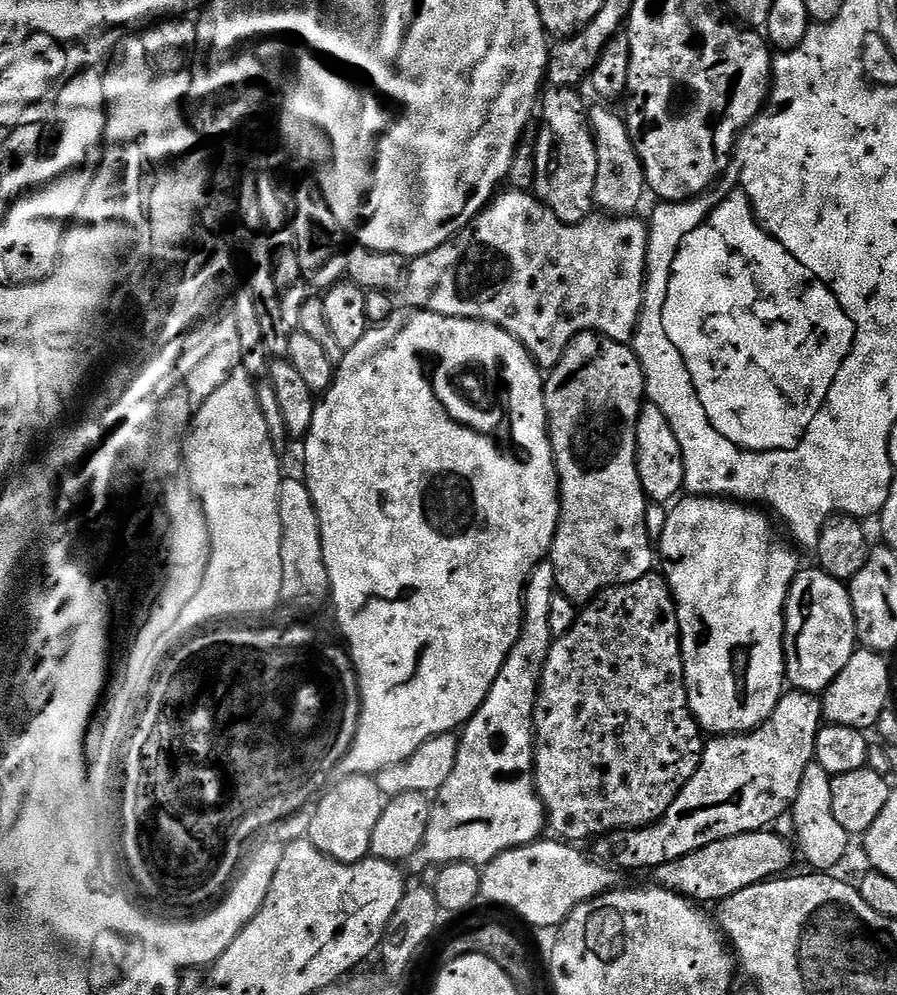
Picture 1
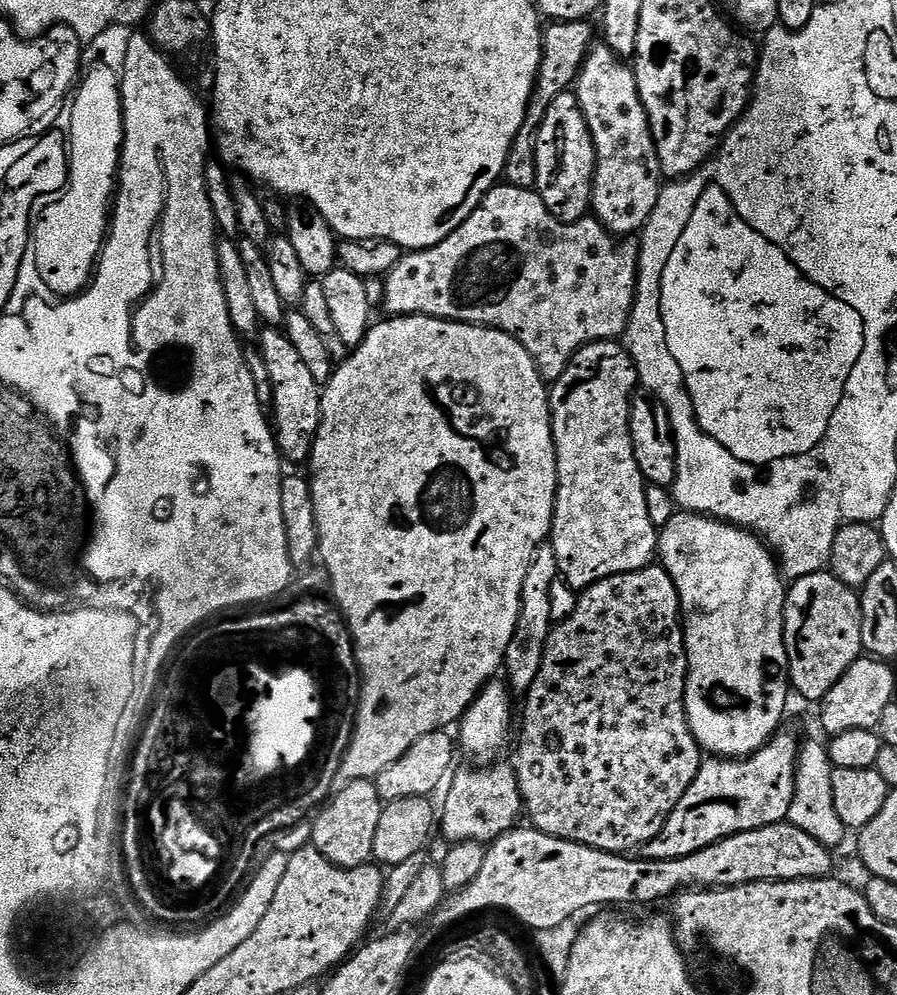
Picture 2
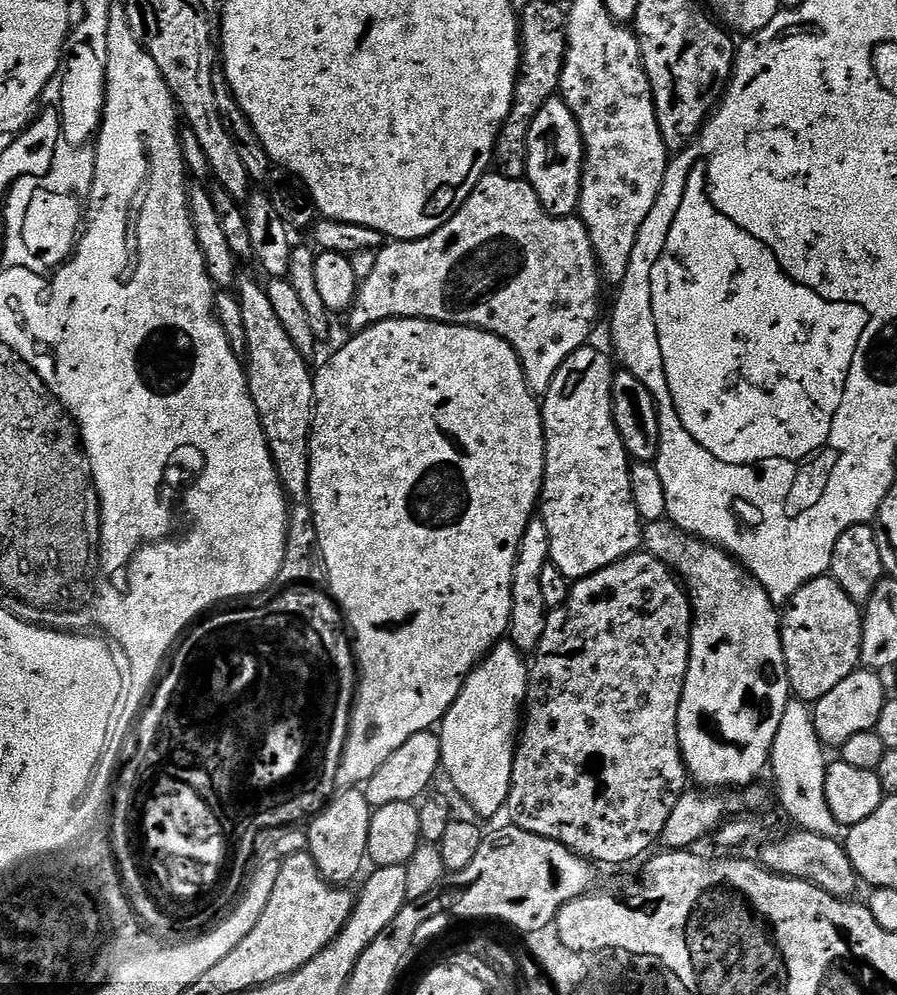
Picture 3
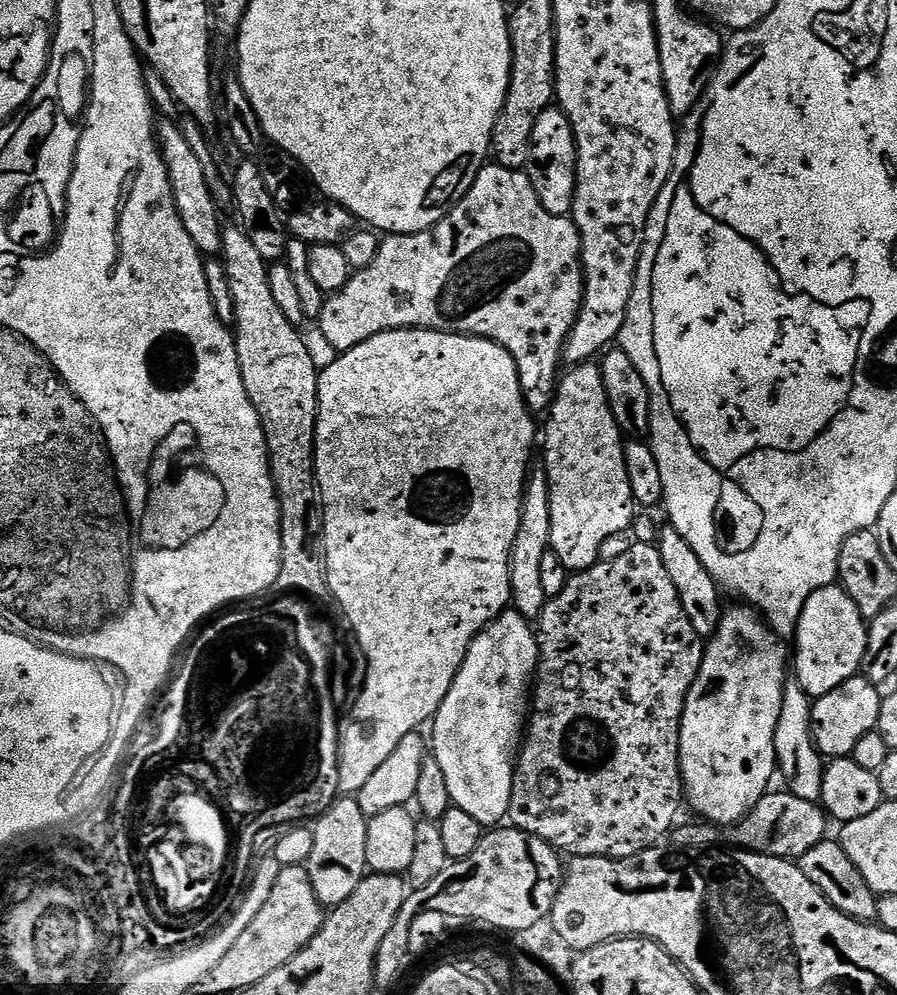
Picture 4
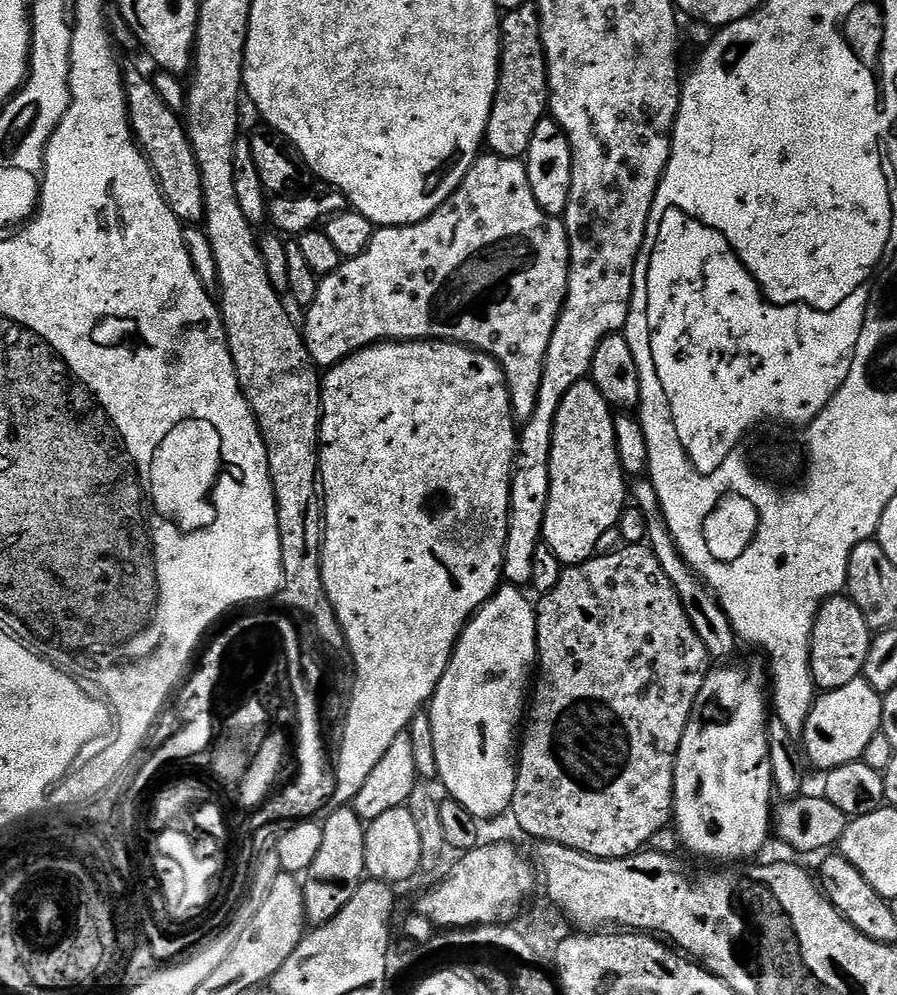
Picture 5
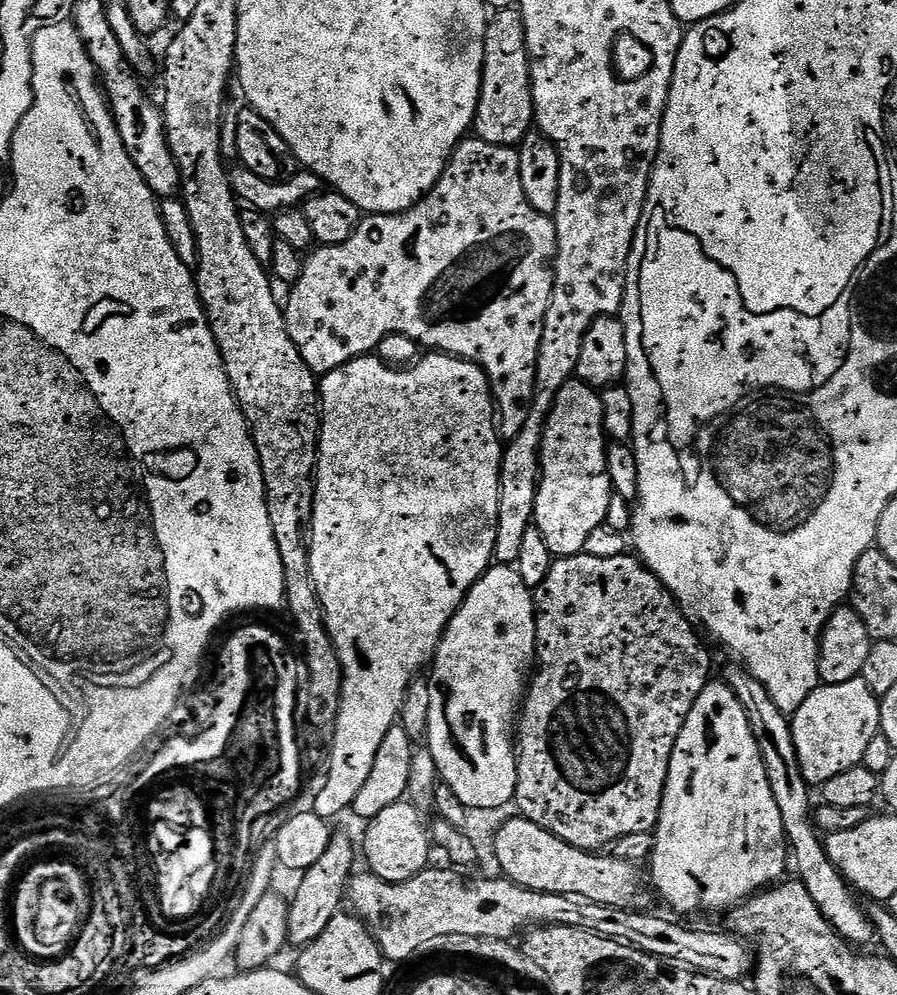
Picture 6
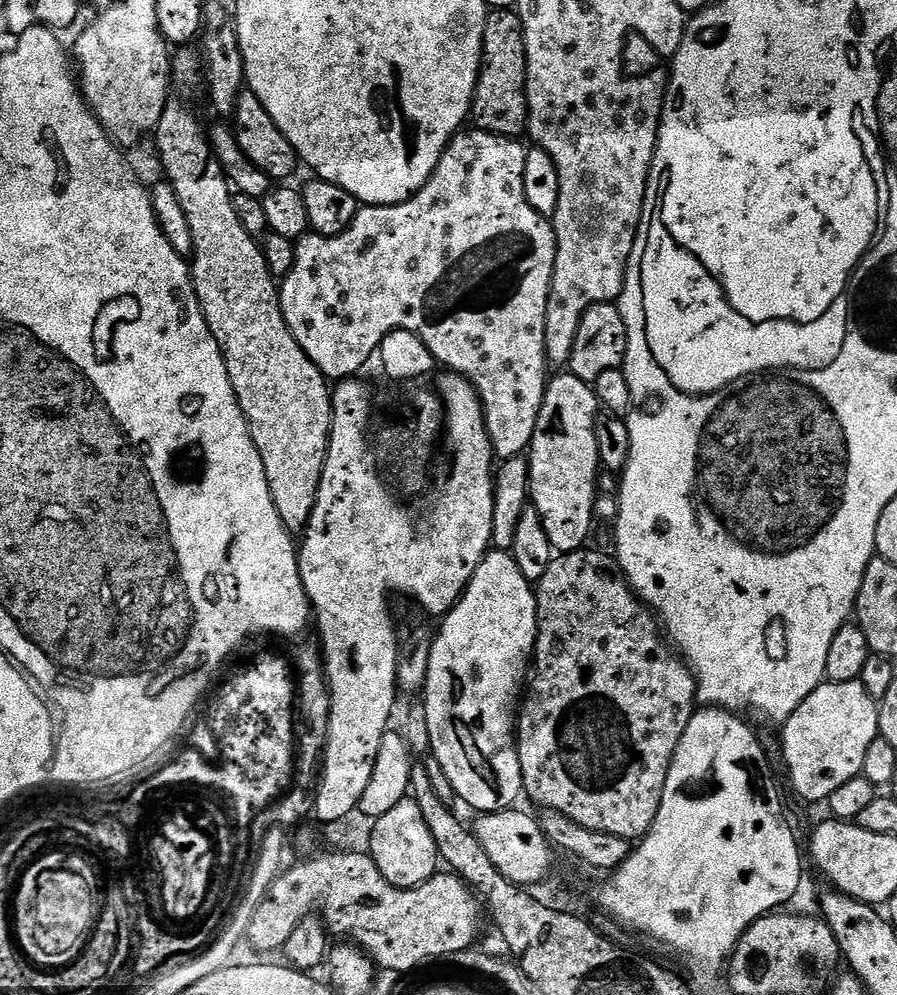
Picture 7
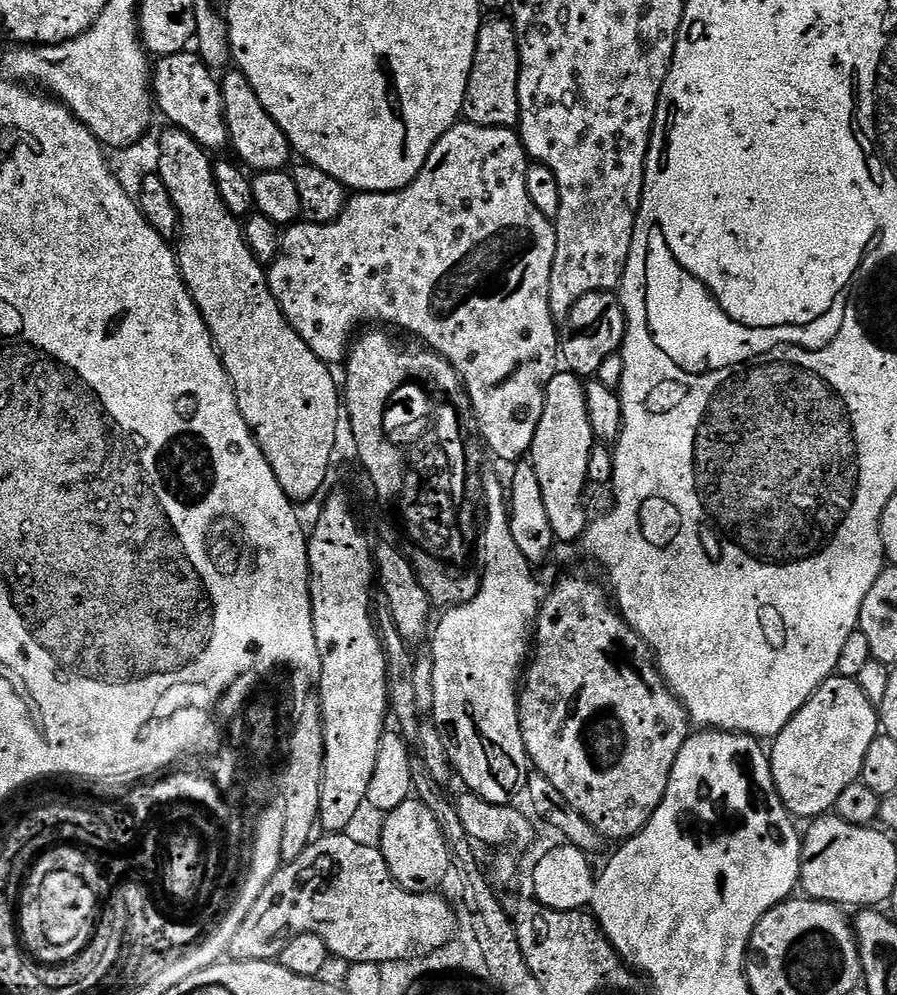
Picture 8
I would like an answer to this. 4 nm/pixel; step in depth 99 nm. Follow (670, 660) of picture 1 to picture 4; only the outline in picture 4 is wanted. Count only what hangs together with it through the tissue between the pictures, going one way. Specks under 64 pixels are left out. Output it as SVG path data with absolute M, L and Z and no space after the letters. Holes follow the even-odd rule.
M632 542L625 552L618 553L613 560L601 559L585 572L569 575L566 590L551 597L544 605L538 621L538 639L540 663L536 665L530 719L526 724L526 739L515 761L516 772L512 775L512 793L507 815L511 827L542 838L557 852L569 852L567 855L572 858L601 856L621 860L659 845L677 823L676 815L685 799L684 780L680 777L680 723L688 691L690 686L694 686L694 678L698 678L698 670L702 666L706 644L698 630L690 626L690 618L686 610L682 610L682 598L678 598L678 590L674 590L674 582L670 582L666 566L662 566L662 554L656 545Z

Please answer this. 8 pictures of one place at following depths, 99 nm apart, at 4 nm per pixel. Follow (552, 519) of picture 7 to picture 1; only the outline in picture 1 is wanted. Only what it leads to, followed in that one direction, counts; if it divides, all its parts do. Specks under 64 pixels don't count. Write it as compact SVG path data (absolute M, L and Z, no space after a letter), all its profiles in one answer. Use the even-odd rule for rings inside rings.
M584 332L572 341L564 357L555 368L551 369L546 380L544 390L546 406L548 407L548 431L552 434L552 449L556 455L556 472L560 475L560 525L556 531L556 541L552 544L550 562L556 571L557 589L570 598L577 606L587 605L596 599L607 588L613 588L616 584L629 584L638 582L643 576L649 575L652 568L657 567L658 552L654 547L653 533L647 528L647 508L650 501L644 494L644 487L638 474L638 462L636 461L636 447L638 446L638 426L640 413L646 407L646 377L644 366L640 363L639 356L628 344L620 344L616 340L607 339L596 332Z

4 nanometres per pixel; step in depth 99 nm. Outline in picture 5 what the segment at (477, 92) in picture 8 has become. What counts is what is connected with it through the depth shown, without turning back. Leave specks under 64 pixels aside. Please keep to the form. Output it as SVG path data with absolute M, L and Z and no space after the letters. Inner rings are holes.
M526 2L521 8L507 9L500 22L500 73L490 118L484 131L487 151L491 155L511 160L527 157L530 138L534 138L538 122L545 120L548 111L548 67L540 34L540 15L536 12L535 3Z

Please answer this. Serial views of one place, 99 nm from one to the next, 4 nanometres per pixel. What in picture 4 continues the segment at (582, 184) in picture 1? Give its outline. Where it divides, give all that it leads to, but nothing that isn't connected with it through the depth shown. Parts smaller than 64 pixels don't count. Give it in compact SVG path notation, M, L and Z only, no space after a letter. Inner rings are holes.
M560 107L546 109L538 117L538 122L534 122L526 171L534 186L534 194L538 194L538 202L542 202L547 212L555 216L568 216L574 206L576 193L576 139L574 130Z

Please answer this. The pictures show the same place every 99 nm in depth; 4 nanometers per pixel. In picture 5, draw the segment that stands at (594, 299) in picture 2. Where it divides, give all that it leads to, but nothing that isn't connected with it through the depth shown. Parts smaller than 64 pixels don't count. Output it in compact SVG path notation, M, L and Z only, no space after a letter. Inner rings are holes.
M481 154L472 163L472 169L466 174L464 181L456 187L453 194L444 204L438 206L432 214L417 224L403 224L402 226L380 226L373 231L370 244L362 250L360 256L350 256L341 259L340 264L332 272L319 277L317 296L303 313L302 335L304 345L317 369L327 370L353 352L362 348L371 348L373 344L381 342L403 342L406 340L446 340L454 344L466 344L493 356L504 369L504 377L508 383L508 393L512 403L512 415L517 421L523 422L534 414L534 405L538 403L538 386L542 382L542 370L546 362L546 350L550 346L550 334L554 334L554 326L560 317L560 311L566 298L568 289L568 267L570 266L570 246L568 232L564 229L561 217L551 216L534 202L534 194L530 190L530 182L526 174L523 159L511 160L491 154Z

